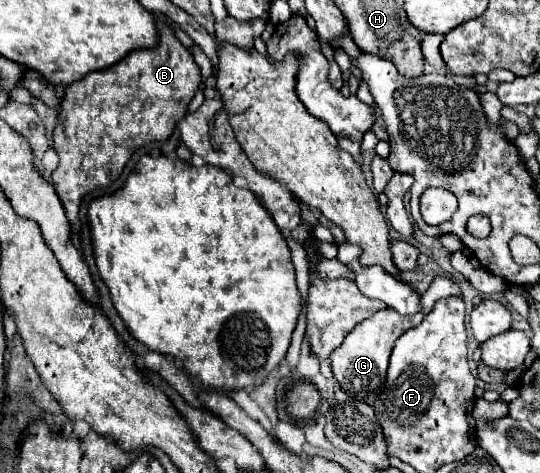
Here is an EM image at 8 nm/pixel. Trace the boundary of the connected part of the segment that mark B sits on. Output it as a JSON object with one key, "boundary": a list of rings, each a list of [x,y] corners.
{"boundary":[[[157,18],[159,44],[155,48],[141,48],[129,52],[121,62],[113,64],[107,70],[91,72],[85,78],[67,86],[59,122],[53,130],[53,148],[59,156],[59,166],[53,174],[57,184],[57,194],[63,202],[67,218],[71,222],[73,232],[79,230],[79,204],[85,194],[99,186],[109,186],[125,168],[131,154],[151,140],[167,140],[175,128],[175,124],[187,114],[187,106],[193,100],[195,92],[201,84],[201,70],[193,60],[193,54],[177,40],[173,28]]]}

